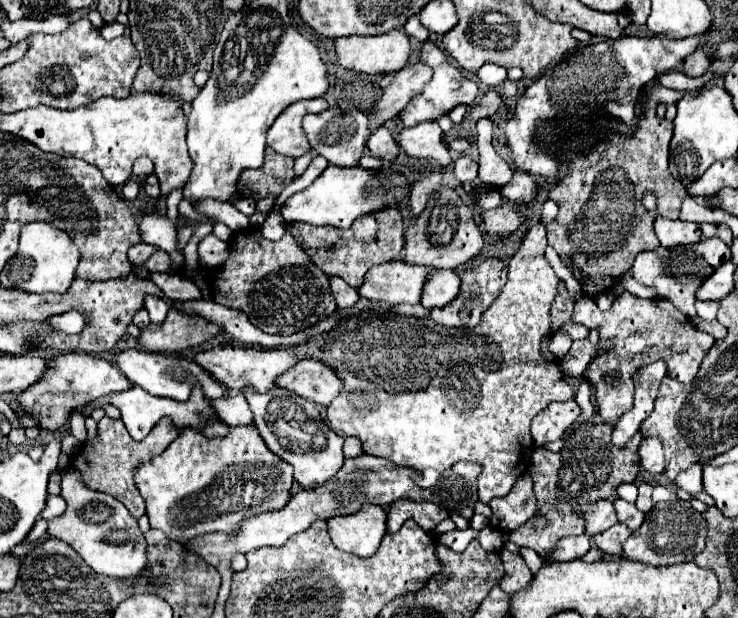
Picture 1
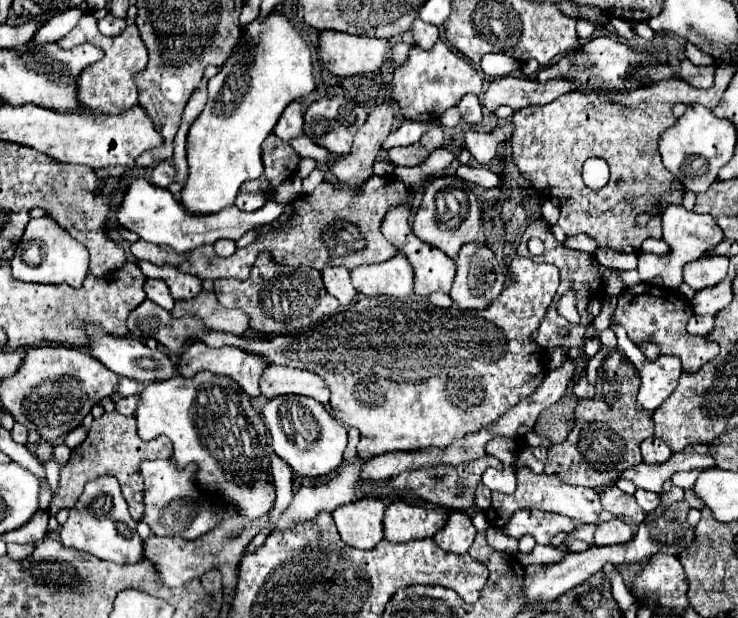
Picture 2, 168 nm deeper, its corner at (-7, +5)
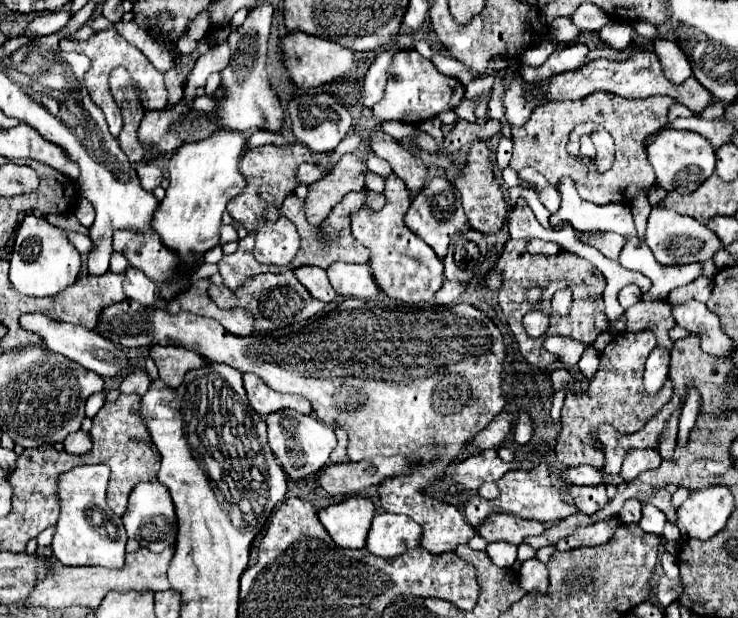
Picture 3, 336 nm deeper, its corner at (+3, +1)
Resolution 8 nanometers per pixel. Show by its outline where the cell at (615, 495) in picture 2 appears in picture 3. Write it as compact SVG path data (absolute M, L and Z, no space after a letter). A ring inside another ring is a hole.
M571 485L569 495L571 495L573 503L577 505L577 509L581 513L587 513L587 515L593 515L595 511L603 509L607 505L607 501L609 501L609 497L605 493L605 485L597 485L597 487Z

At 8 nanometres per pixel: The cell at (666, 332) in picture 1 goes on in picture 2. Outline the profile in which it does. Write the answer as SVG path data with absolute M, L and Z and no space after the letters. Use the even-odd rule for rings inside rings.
M639 283L625 289L613 315L613 321L627 329L629 339L633 343L655 341L661 345L661 355L675 355L683 361L685 371L697 371L705 361L711 361L719 353L719 345L707 341L707 337L695 337L685 331L685 325L691 315L691 305L683 297L679 297L677 291L667 287L663 289L651 283Z

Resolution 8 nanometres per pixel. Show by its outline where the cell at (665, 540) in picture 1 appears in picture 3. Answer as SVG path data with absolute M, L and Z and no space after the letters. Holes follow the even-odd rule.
M537 557L535 559L527 559L521 565L519 581L521 581L521 587L527 593L531 593L531 591L547 593L547 587L549 587L549 571L547 571L547 565L541 563Z

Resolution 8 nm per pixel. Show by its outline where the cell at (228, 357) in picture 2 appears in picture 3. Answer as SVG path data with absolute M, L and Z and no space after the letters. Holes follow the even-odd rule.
M151 347L151 357L159 369L161 381L165 381L169 387L179 387L183 383L183 375L191 369L203 367L203 359L187 351L183 347Z

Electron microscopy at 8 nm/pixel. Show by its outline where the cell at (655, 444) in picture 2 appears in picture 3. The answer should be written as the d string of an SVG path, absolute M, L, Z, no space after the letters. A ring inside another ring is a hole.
M629 449L619 475L625 481L629 481L643 471L659 467L659 463L661 463L661 455L657 453L657 449Z

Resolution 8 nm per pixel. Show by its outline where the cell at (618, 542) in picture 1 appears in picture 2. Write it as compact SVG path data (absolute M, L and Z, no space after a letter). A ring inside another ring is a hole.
M613 517L607 523L599 523L595 537L593 537L593 545L615 545L615 543L623 543L629 541L633 535L633 529L629 525L625 525L621 519Z

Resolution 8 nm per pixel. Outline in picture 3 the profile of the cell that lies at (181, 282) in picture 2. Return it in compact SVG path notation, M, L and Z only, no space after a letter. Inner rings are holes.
M113 251L113 253L111 253L111 271L113 271L113 273L123 273L127 267L129 267L129 261L127 261L121 253Z

